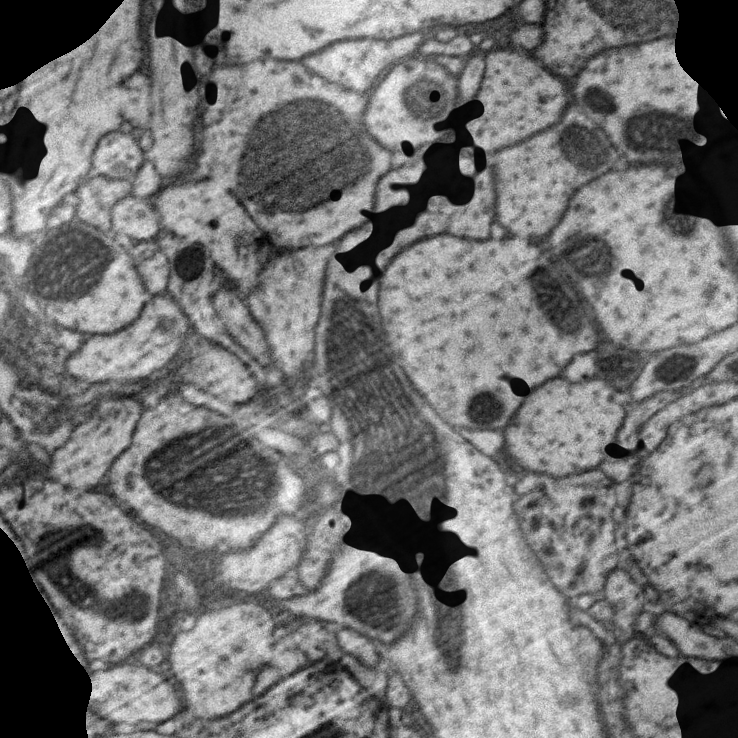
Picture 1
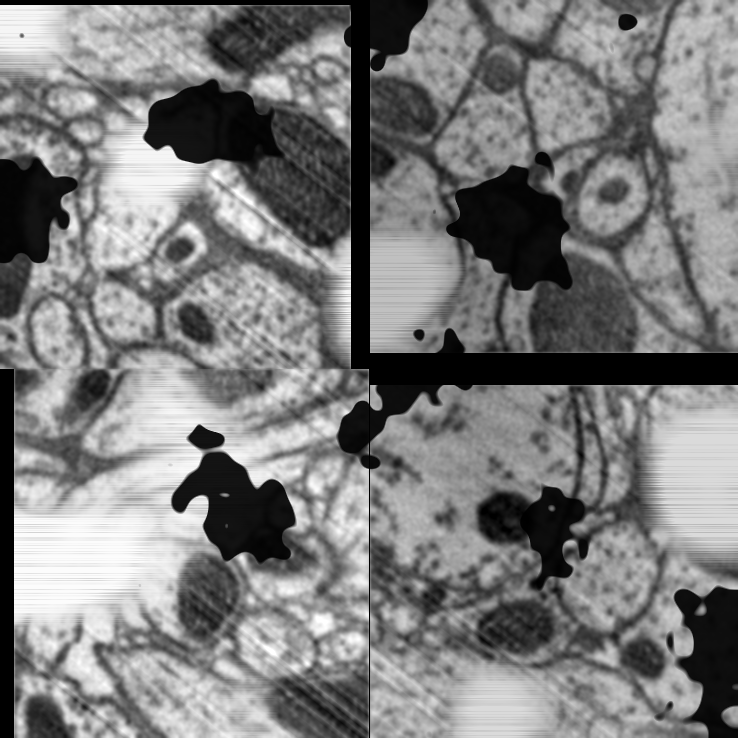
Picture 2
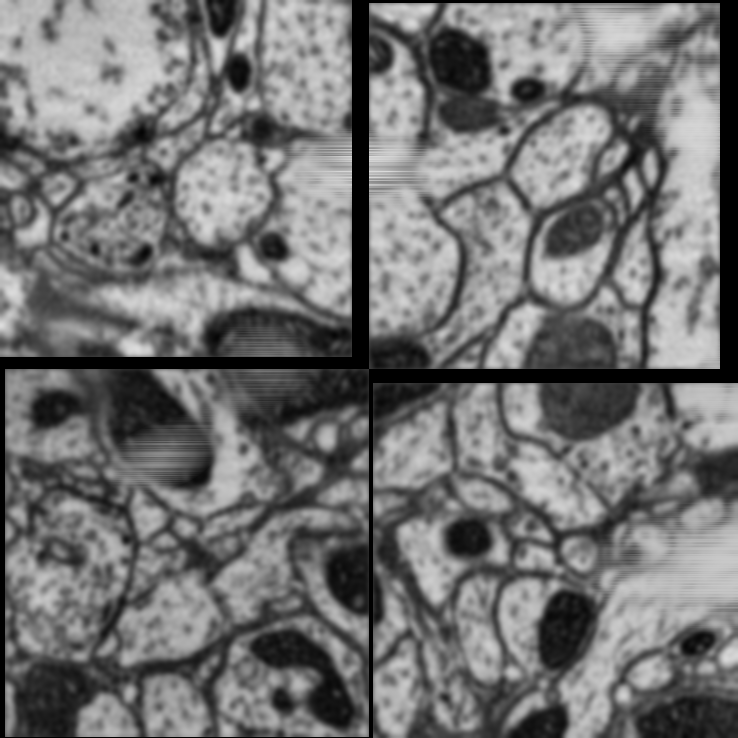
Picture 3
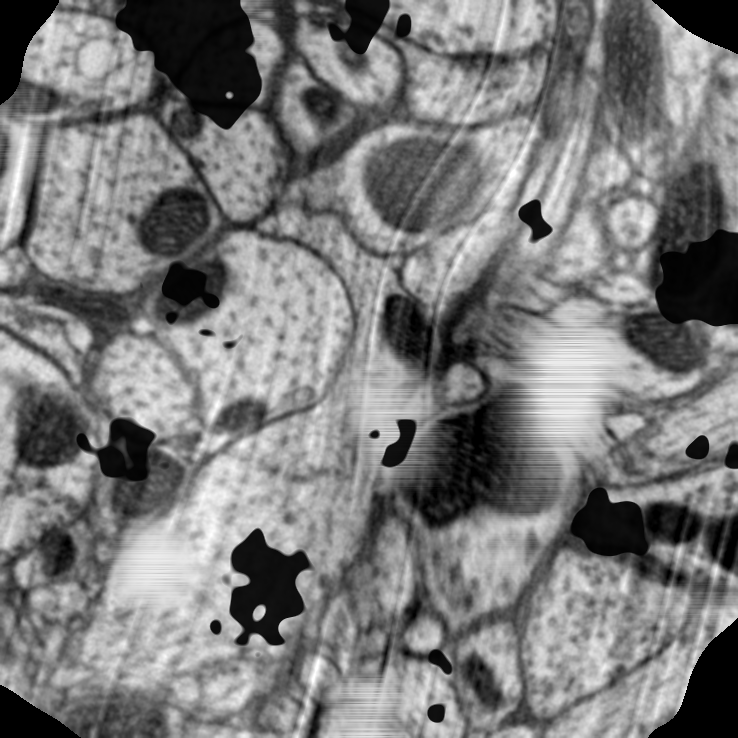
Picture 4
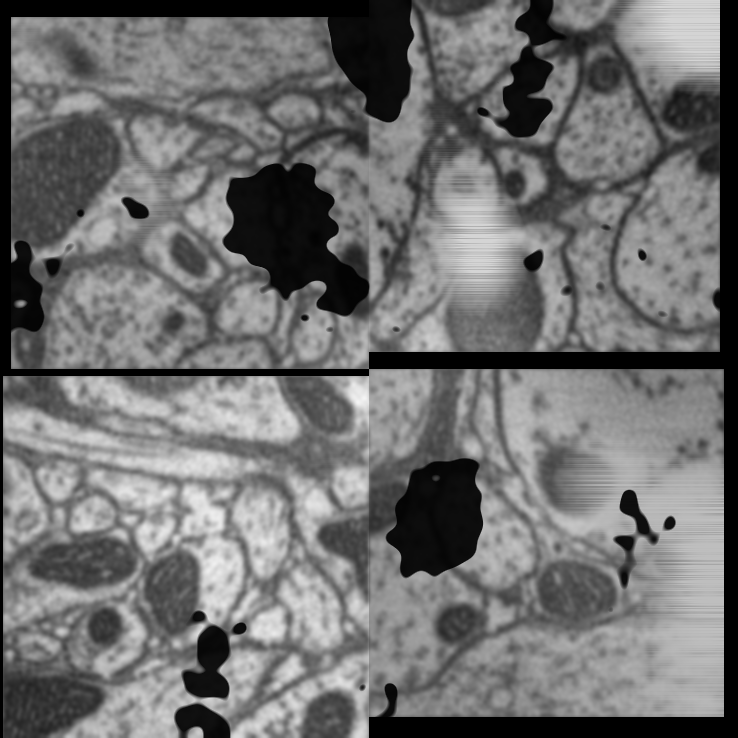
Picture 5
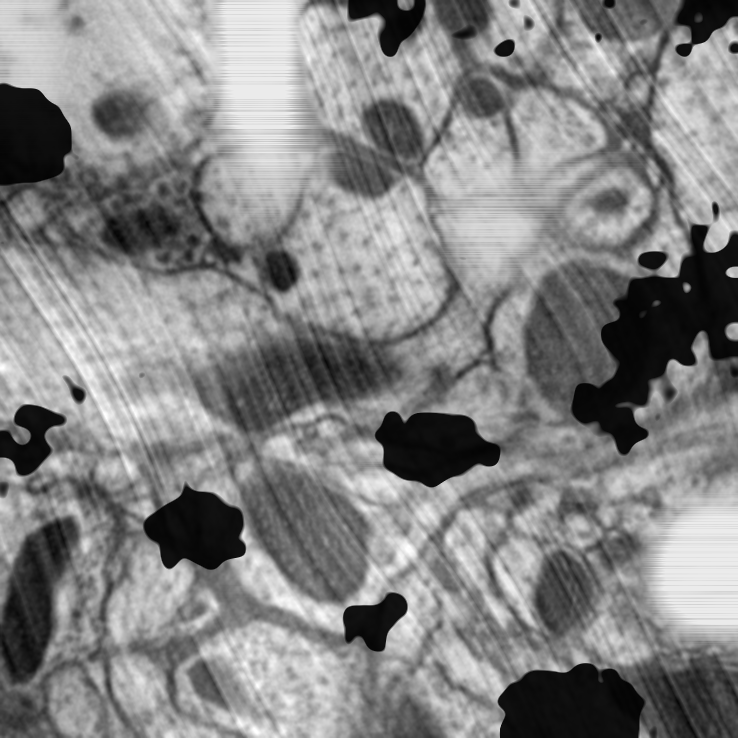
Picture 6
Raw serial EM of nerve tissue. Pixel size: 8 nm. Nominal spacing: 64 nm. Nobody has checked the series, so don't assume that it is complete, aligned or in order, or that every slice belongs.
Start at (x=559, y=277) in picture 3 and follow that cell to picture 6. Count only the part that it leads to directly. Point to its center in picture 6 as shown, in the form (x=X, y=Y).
(x=611, y=205)

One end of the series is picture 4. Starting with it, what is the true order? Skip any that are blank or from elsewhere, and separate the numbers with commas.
4, 5, 2, 6, 1, 3

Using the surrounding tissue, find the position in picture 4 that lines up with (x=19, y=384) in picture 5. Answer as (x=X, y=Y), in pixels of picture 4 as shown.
(x=559, y=77)

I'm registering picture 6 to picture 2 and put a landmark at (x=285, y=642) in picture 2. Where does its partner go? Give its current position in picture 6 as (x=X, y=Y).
(x=627, y=631)

